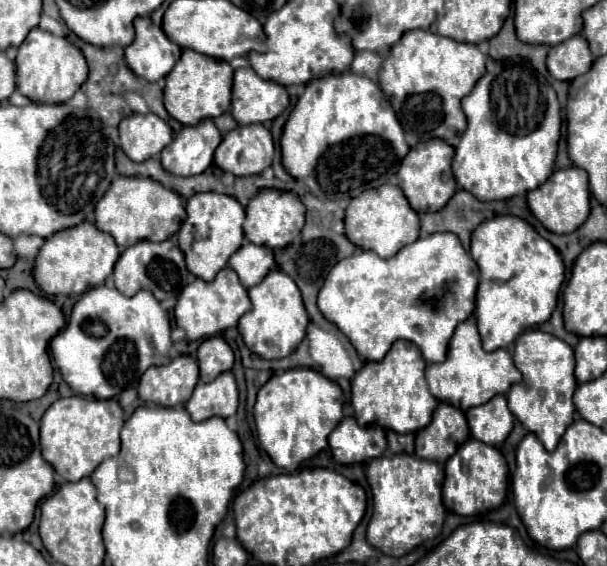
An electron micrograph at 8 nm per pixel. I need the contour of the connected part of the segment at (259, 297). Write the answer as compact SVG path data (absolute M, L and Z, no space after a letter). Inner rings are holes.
M273 269L259 285L249 289L249 299L253 303L253 309L239 319L239 333L249 351L259 355L261 359L283 359L291 355L303 341L305 329L309 325L301 291L295 281L287 273Z

